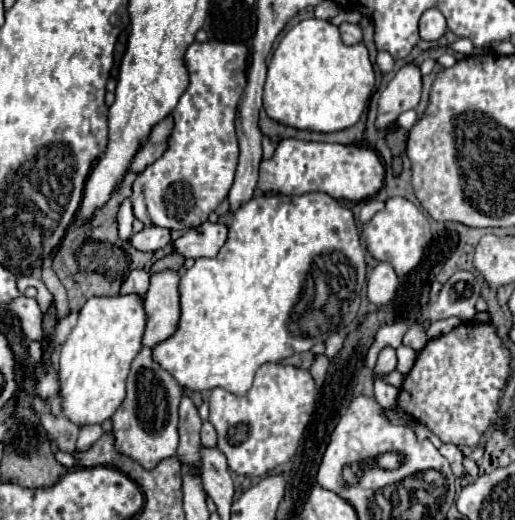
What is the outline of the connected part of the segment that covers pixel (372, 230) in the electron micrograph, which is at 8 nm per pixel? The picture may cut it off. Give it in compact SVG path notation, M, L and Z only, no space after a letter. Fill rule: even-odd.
M390 197L382 211L378 211L368 223L362 225L362 237L366 241L368 253L378 259L386 261L394 267L398 277L408 275L422 259L426 245L430 243L430 225L422 211L404 197Z

